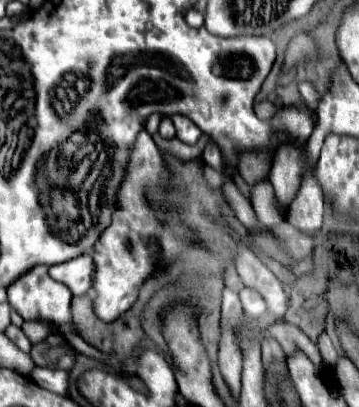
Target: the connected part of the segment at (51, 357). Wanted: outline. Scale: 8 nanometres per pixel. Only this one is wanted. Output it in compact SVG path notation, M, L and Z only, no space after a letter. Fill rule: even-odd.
M48 335L44 341L32 345L30 357L38 367L58 367L70 371L74 365L74 351L60 335Z

